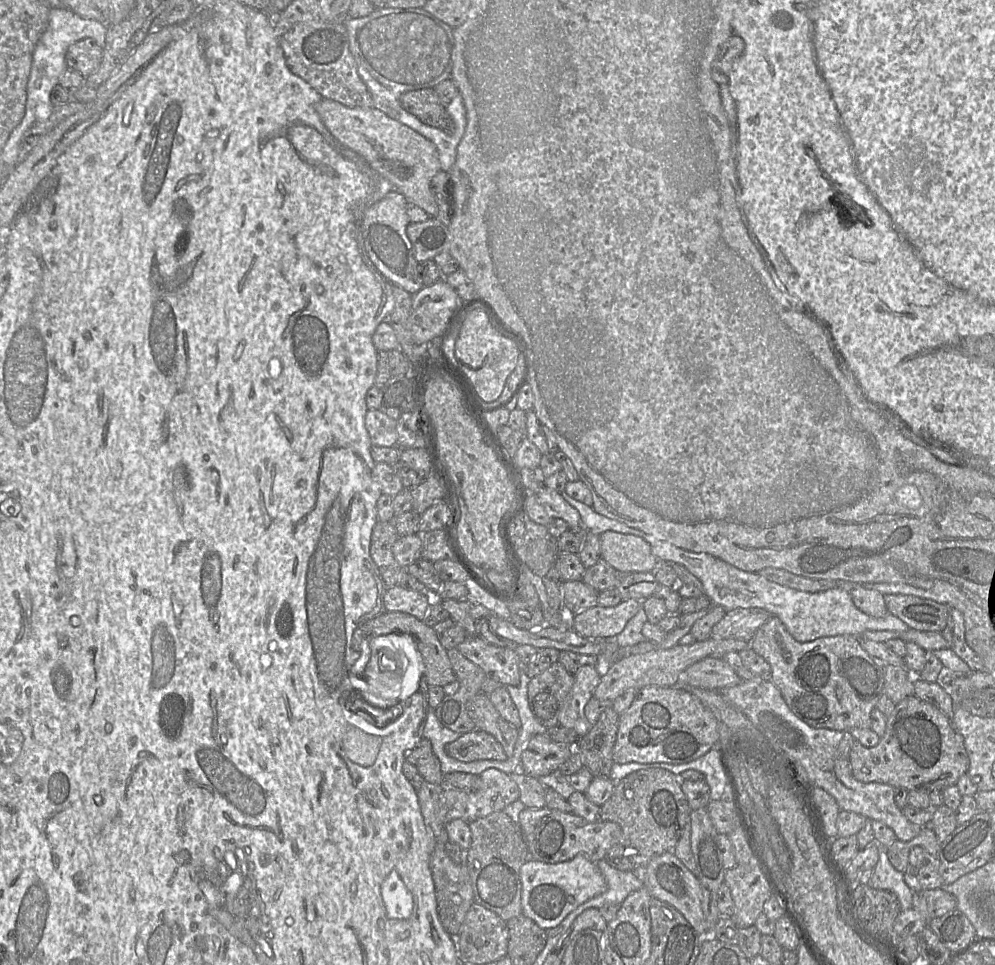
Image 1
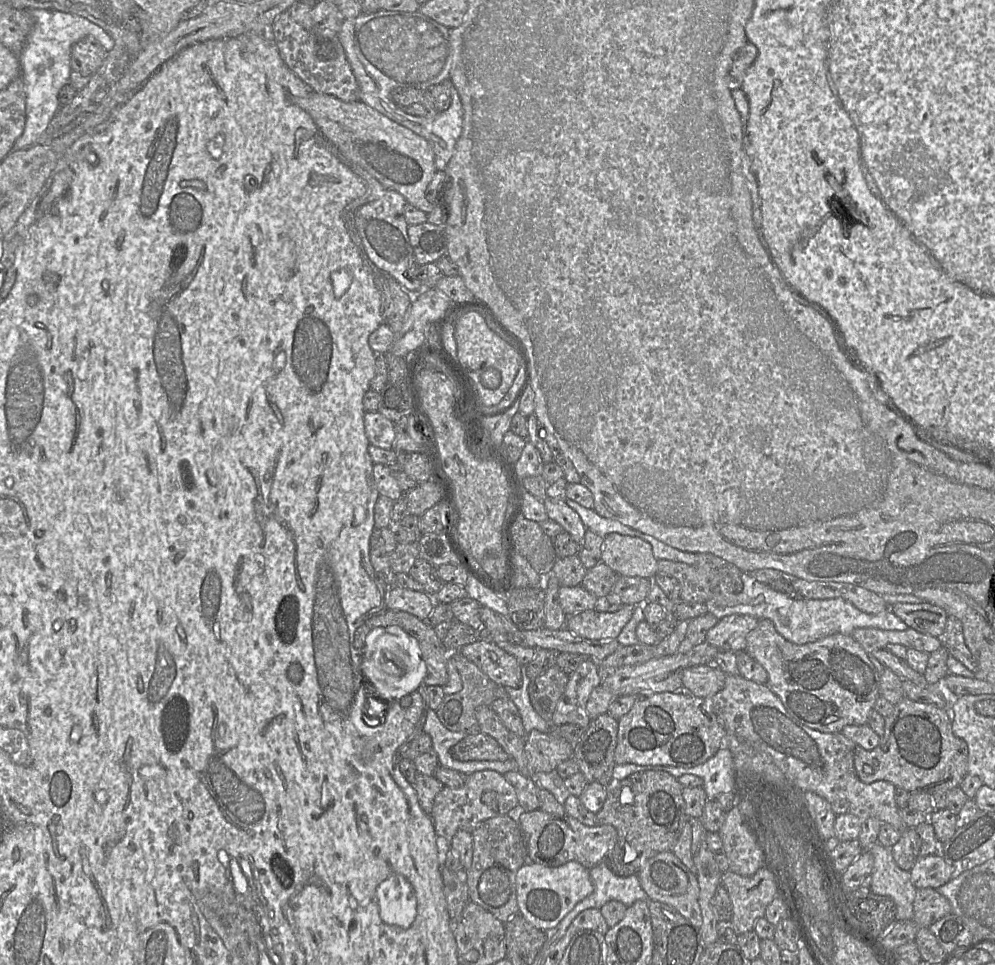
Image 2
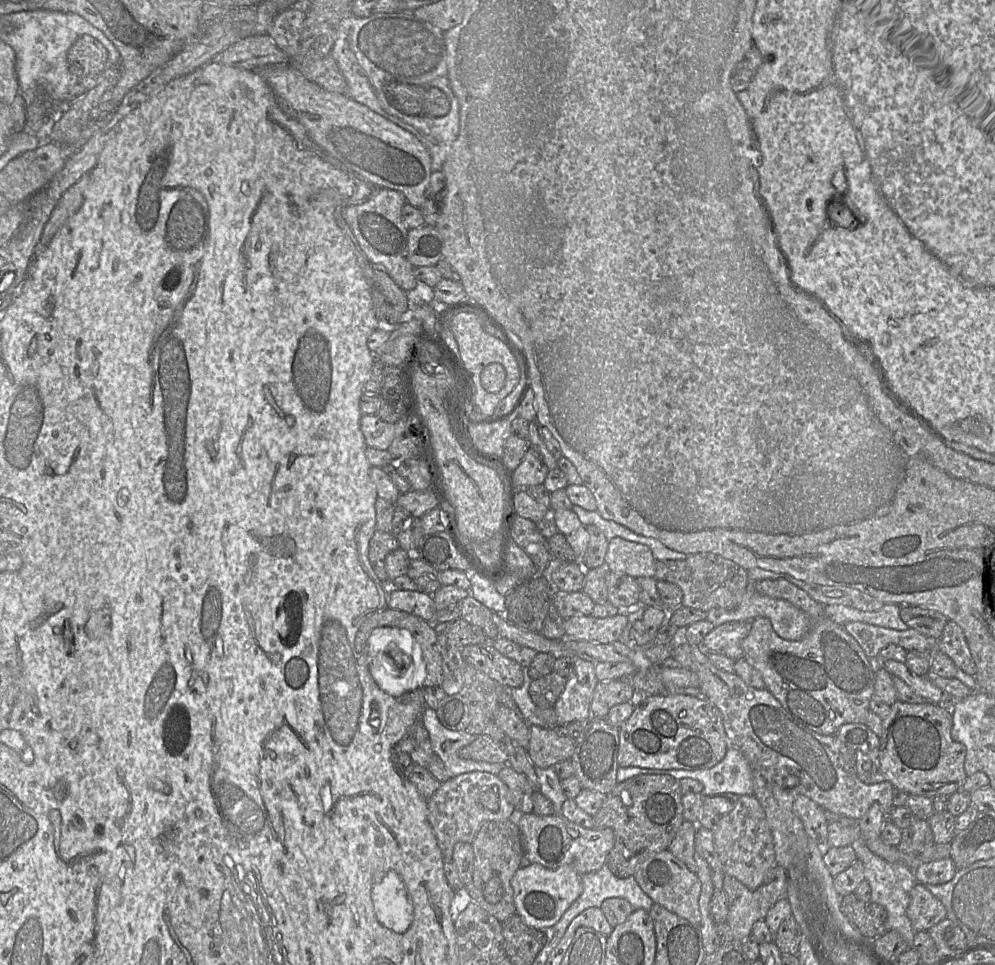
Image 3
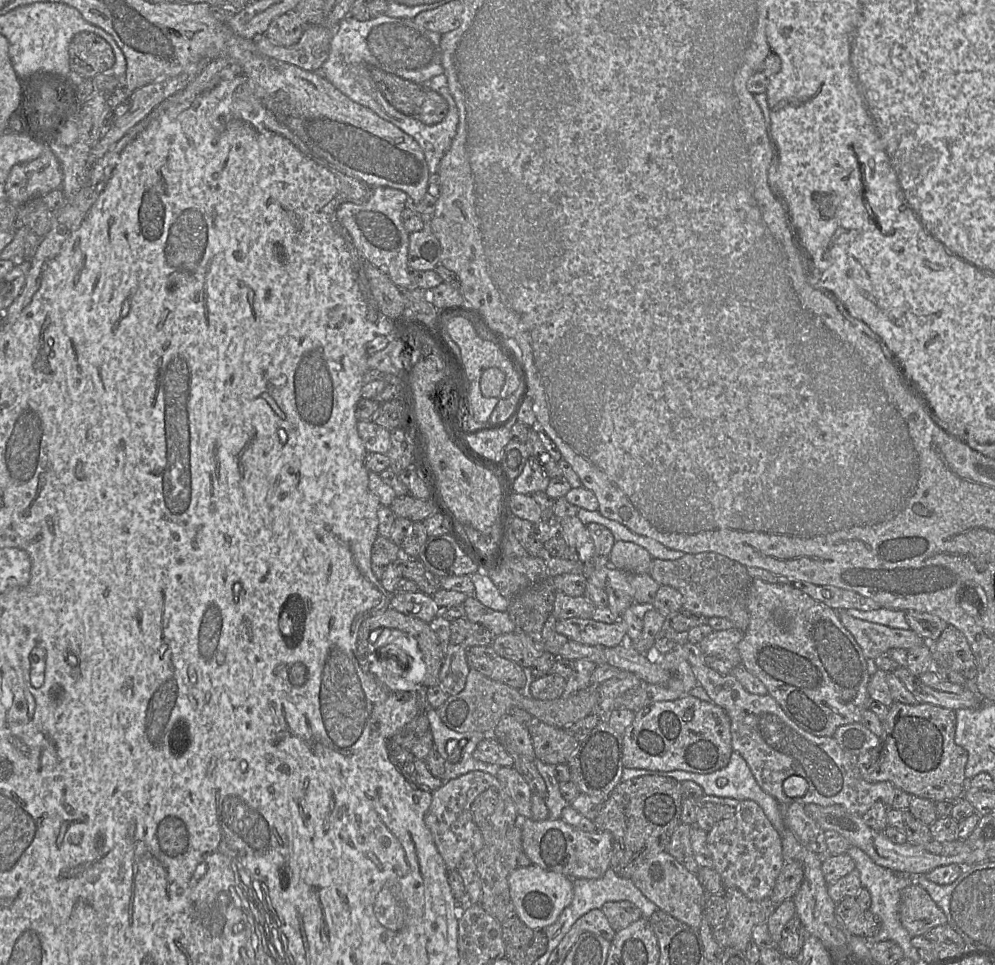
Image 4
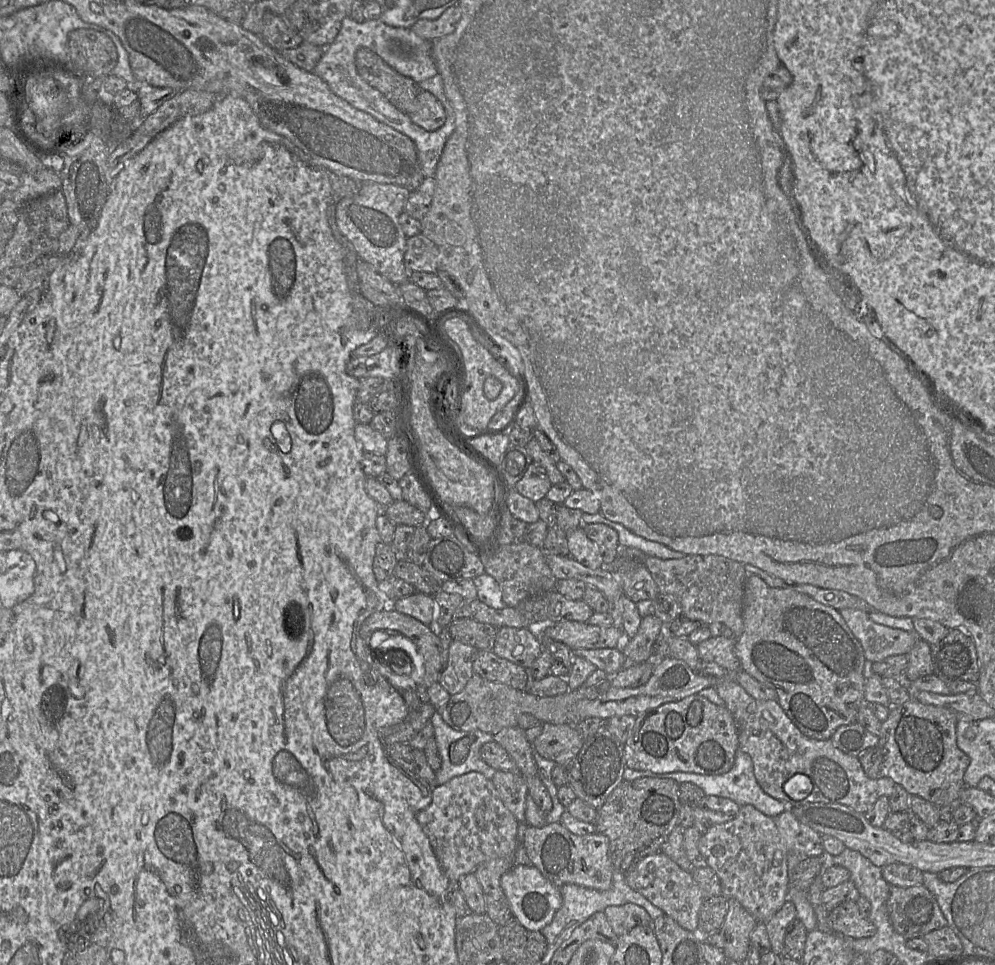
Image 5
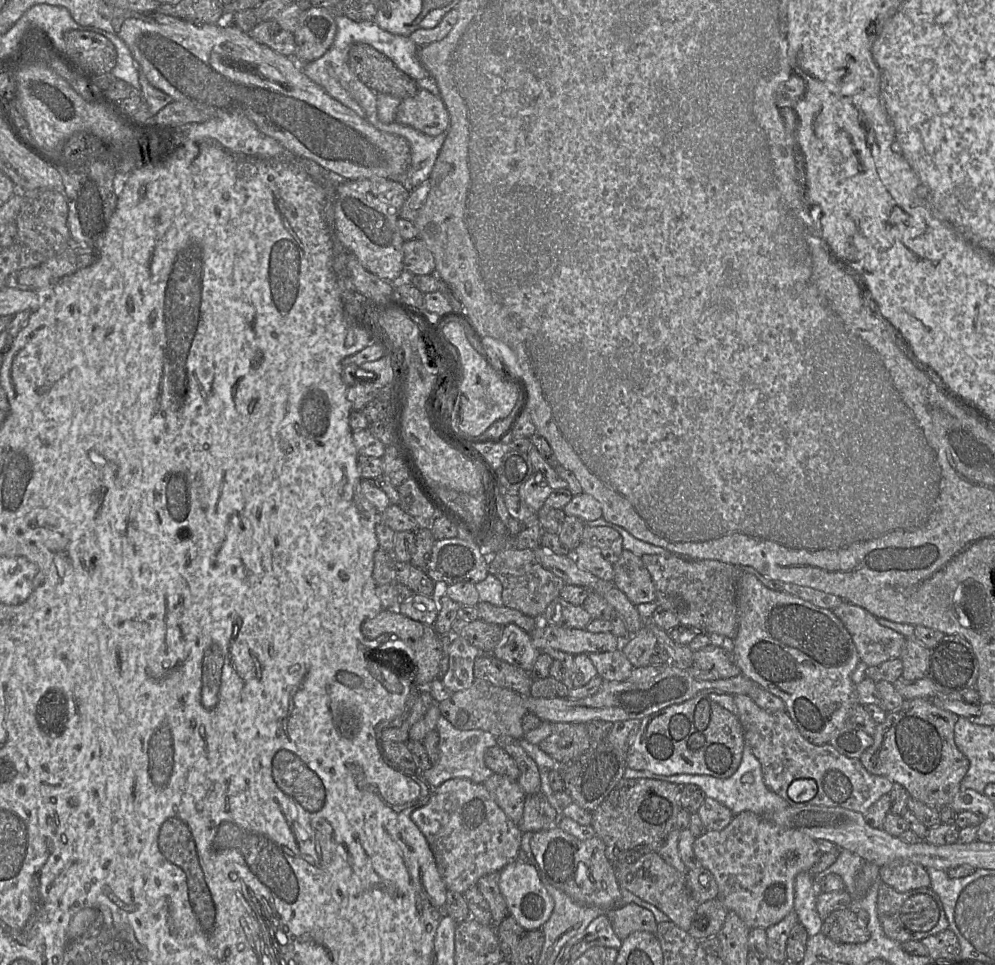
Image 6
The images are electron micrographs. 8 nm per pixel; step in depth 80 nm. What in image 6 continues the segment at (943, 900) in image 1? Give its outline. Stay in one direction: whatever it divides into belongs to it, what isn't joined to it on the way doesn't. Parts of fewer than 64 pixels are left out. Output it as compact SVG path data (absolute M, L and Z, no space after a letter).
M880 883L877 896L877 914L884 933L891 939L904 943L937 934L949 928L942 902L930 887L899 892L886 883Z

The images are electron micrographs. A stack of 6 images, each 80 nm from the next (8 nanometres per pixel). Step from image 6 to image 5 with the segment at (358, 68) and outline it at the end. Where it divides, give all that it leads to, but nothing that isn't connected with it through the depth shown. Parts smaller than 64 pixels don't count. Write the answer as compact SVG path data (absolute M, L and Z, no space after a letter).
M368 48L357 50L355 65L360 77L398 110L407 115L416 110L422 90L413 79L398 73Z

